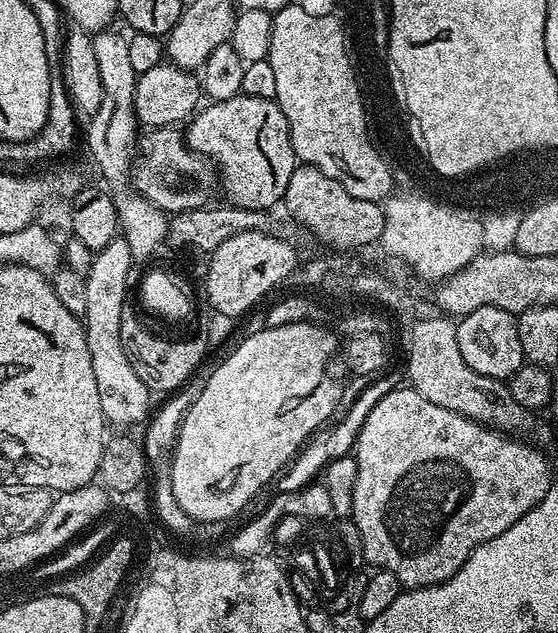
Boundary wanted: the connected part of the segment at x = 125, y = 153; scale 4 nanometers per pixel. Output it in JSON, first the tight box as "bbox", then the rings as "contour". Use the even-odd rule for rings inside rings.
{"bbox":[87,30,138,180],"contour":[[[104,30],[96,33],[92,37],[94,44],[94,54],[97,59],[97,68],[101,75],[102,98],[101,106],[97,110],[97,114],[93,114],[89,118],[91,124],[87,128],[87,148],[91,151],[91,156],[95,159],[95,164],[108,176],[111,180],[119,180],[123,175],[130,173],[133,168],[133,157],[137,152],[137,121],[135,118],[133,106],[133,94],[136,92],[136,82],[138,80],[138,72],[133,70],[130,65],[129,48],[127,39],[124,35],[117,35],[113,30]]]}

